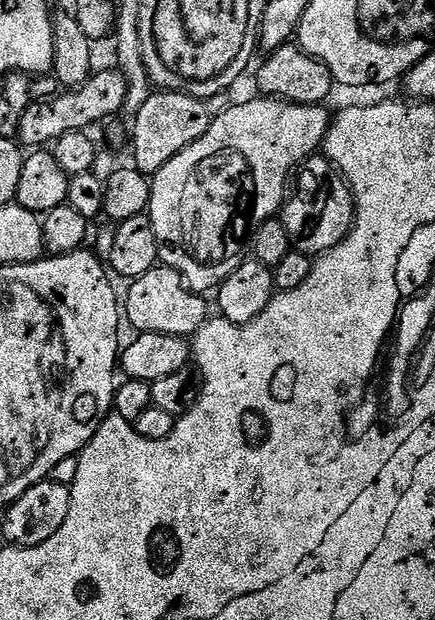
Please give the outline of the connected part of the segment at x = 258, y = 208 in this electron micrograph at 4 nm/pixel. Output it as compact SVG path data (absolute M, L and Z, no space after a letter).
M270 98L233 106L214 117L209 130L205 130L193 146L185 146L177 158L169 158L169 162L154 173L149 215L153 231L157 233L159 258L166 267L179 272L192 292L207 294L210 288L211 291L218 289L244 264L245 245L253 226L280 215L289 195L289 177L304 160L323 147L333 119L332 113L325 109L317 104L290 104L287 100Z

